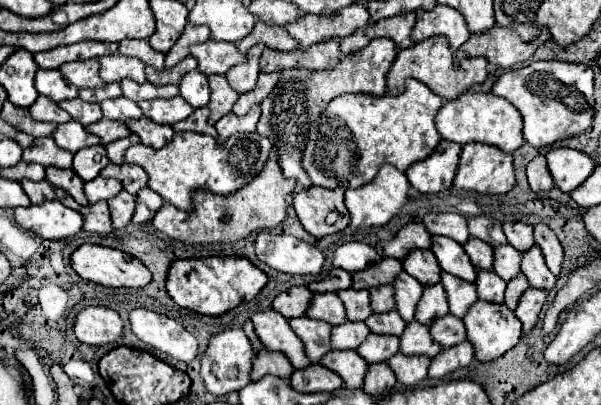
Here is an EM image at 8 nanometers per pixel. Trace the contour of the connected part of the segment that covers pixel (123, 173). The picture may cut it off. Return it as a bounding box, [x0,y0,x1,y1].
[100,164,148,194]

